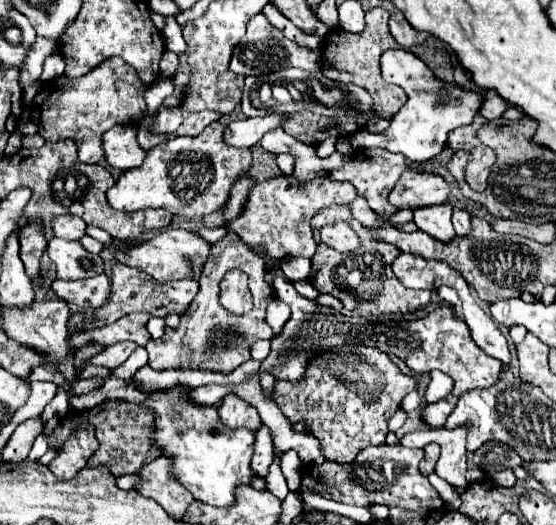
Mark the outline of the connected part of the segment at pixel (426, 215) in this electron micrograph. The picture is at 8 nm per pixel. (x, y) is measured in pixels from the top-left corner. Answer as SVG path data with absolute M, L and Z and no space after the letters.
M446 203L414 209L414 223L440 243L450 243L456 237L452 227L452 207Z

